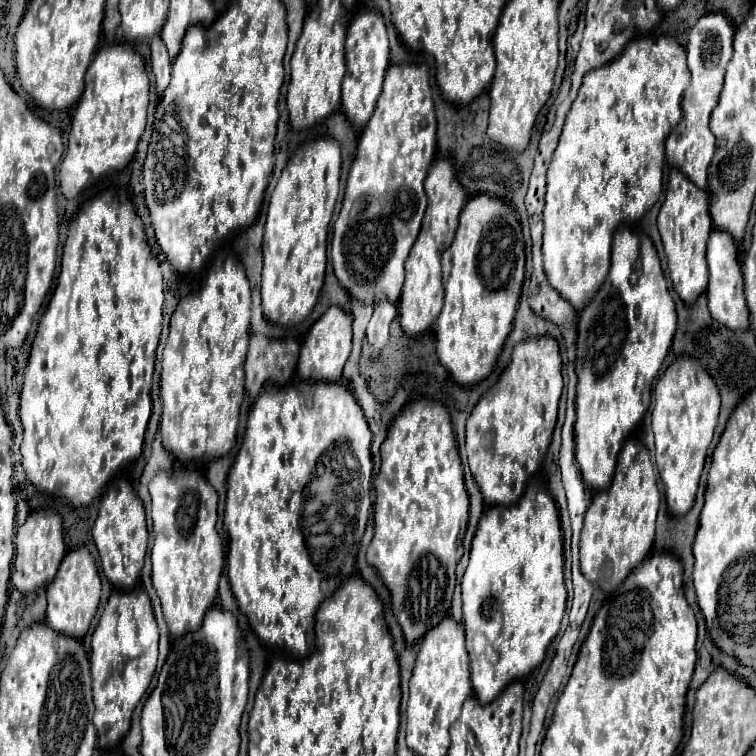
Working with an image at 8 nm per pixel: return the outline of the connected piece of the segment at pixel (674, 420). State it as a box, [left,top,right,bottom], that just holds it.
[653,356,717,516]

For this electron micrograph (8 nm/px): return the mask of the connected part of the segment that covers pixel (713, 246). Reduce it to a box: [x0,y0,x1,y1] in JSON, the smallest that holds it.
[707,230,749,332]

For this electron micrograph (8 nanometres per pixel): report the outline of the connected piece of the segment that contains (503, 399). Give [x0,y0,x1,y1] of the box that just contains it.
[467,338,563,506]

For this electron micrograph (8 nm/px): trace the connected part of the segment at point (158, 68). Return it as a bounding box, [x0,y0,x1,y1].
[151,36,171,98]

